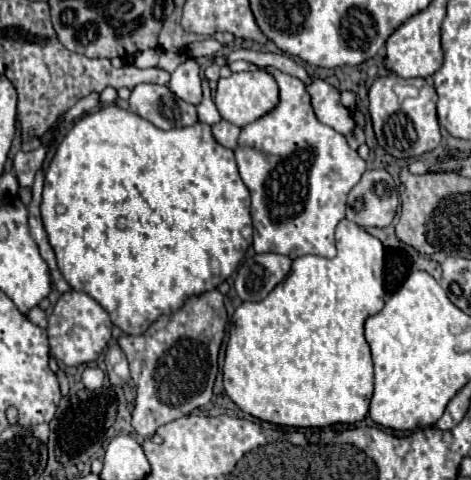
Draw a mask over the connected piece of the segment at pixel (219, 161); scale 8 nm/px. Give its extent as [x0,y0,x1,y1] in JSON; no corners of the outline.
[41,106,253,336]

